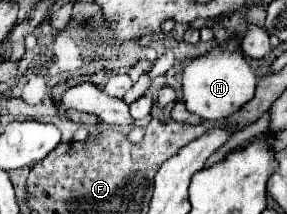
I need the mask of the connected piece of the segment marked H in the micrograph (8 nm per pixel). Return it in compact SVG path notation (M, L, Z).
M230 38L224 46L210 50L206 56L192 60L182 74L182 100L188 112L202 120L220 120L238 112L246 102L252 100L256 90L256 74L242 56L240 46L232 48L236 38Z

